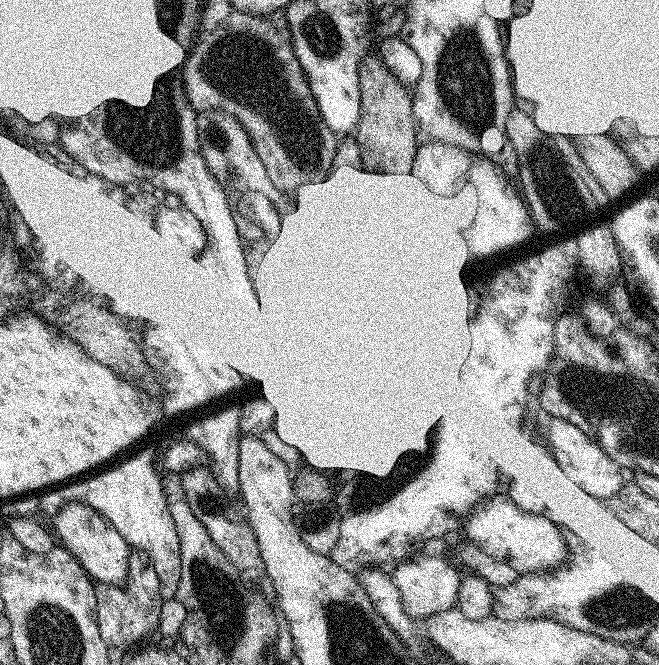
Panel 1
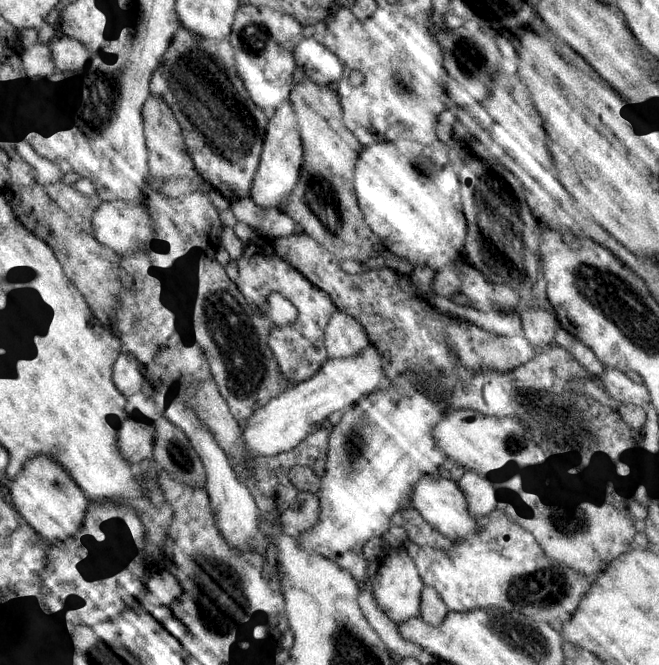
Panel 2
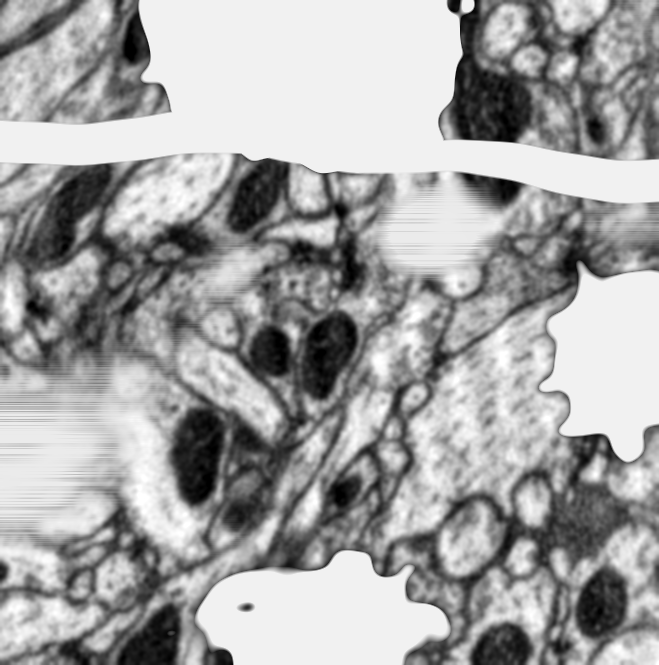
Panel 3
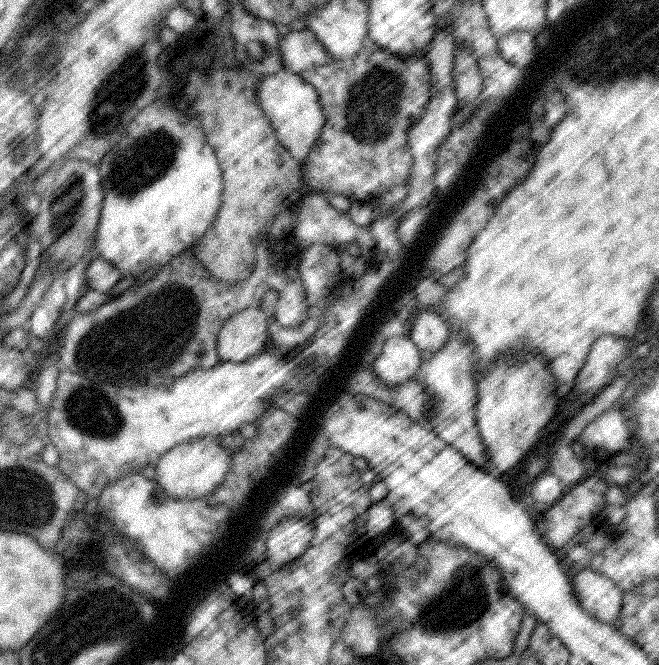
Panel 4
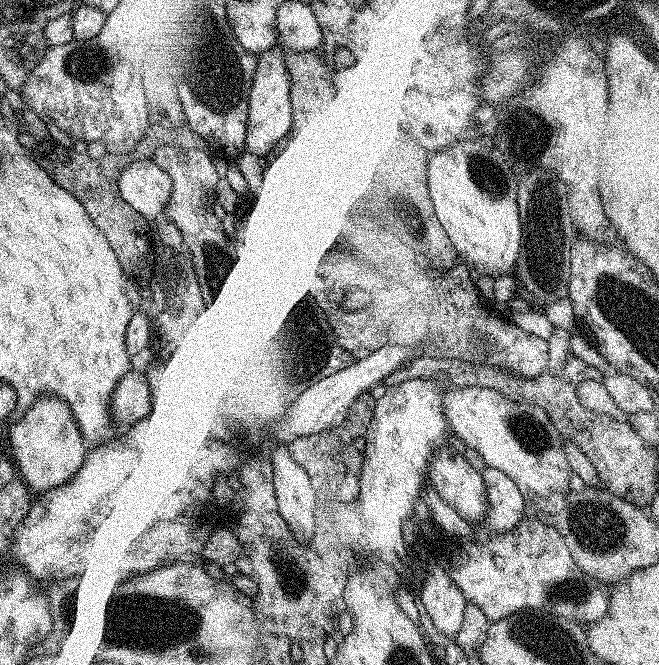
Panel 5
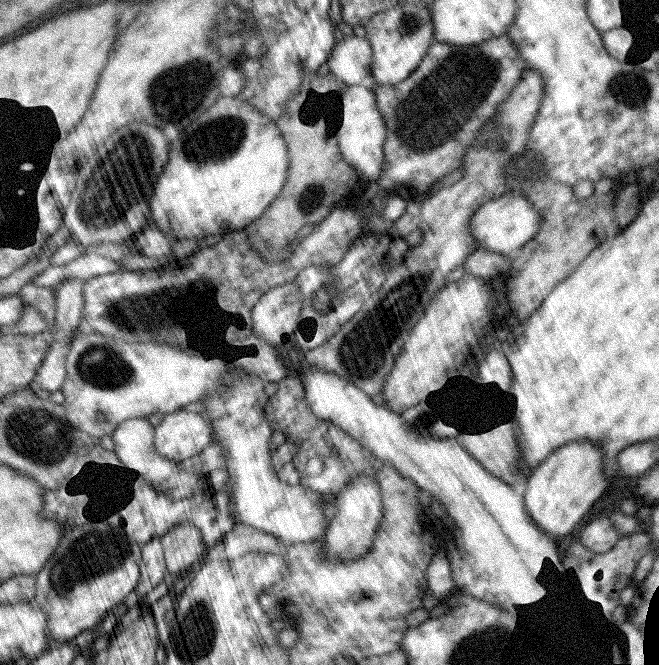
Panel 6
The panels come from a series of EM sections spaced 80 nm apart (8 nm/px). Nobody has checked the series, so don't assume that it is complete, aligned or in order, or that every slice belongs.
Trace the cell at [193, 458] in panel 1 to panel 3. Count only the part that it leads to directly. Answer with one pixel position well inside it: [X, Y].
[394, 457]

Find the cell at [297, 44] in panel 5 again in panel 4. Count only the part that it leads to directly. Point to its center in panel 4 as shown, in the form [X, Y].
[302, 50]

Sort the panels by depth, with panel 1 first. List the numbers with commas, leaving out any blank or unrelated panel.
1, 3, 2, 5, 6, 4

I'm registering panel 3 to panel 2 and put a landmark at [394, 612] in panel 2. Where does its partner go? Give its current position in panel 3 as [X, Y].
[114, 607]

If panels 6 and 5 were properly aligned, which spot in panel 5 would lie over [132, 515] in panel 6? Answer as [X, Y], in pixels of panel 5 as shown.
[503, 591]

